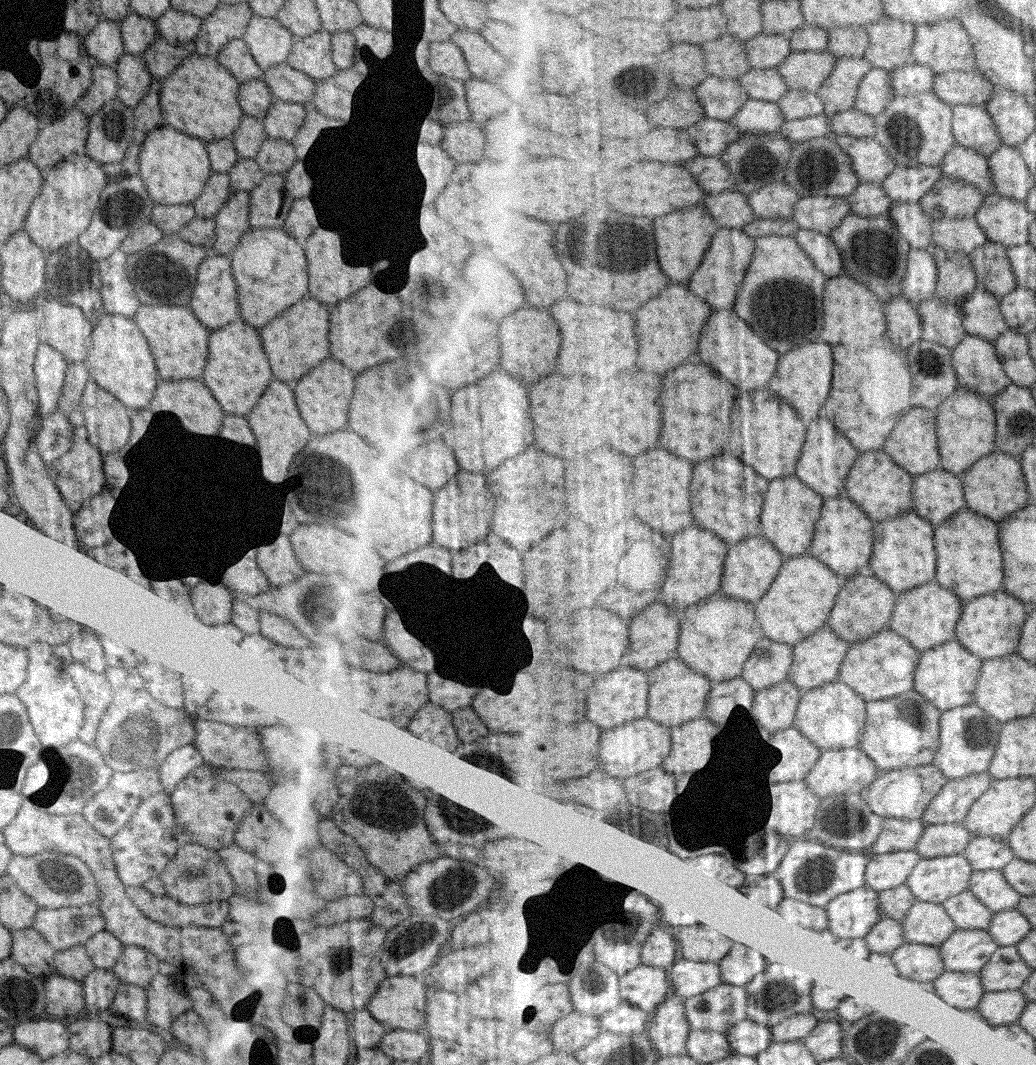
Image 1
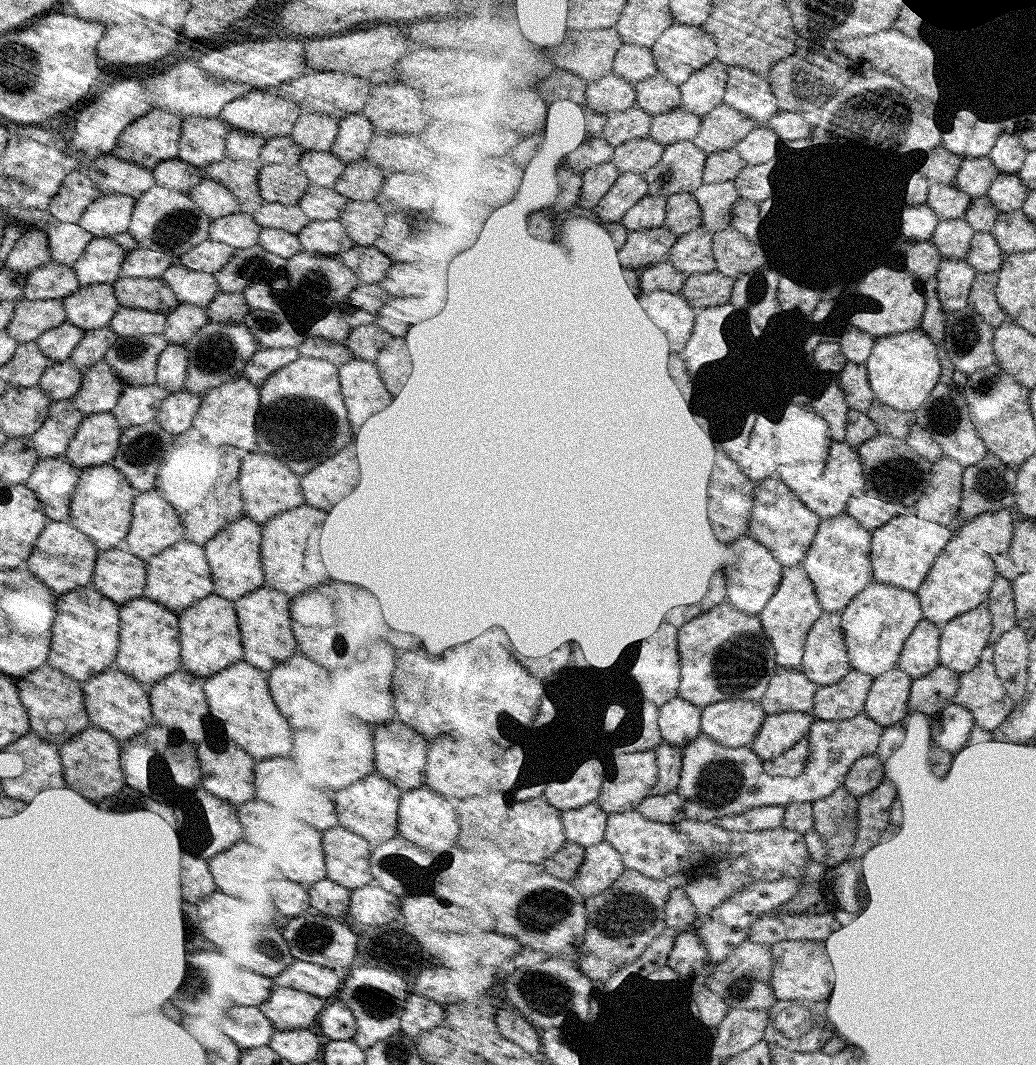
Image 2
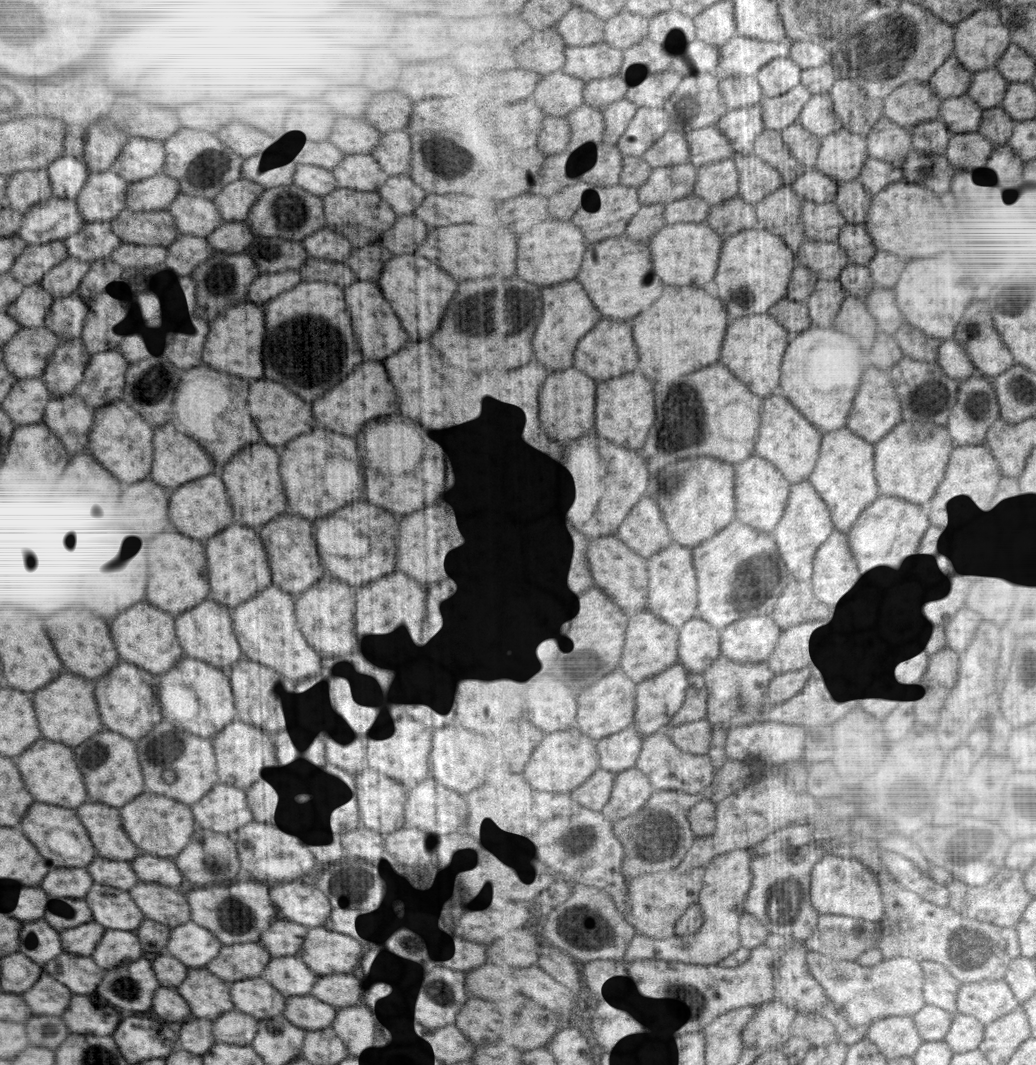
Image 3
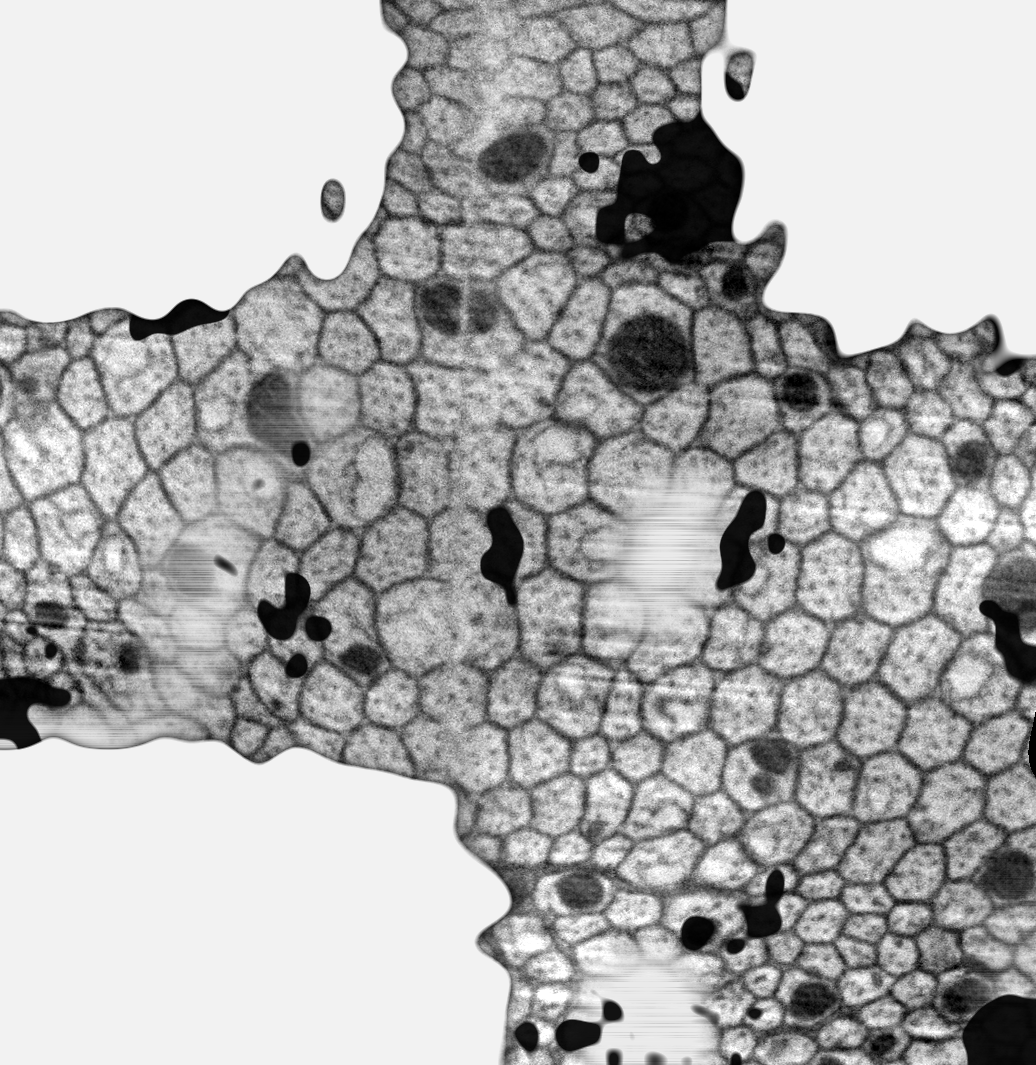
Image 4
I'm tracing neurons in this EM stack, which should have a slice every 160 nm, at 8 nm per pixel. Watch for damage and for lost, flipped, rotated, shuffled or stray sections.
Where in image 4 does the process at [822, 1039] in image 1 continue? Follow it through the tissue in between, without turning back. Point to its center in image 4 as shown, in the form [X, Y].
[737, 1044]

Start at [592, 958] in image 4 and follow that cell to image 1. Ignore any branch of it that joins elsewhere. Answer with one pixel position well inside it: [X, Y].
[706, 943]

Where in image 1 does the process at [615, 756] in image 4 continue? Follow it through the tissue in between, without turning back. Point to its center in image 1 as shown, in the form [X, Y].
[775, 709]

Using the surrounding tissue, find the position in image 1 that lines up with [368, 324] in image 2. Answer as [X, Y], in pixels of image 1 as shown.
[730, 185]

